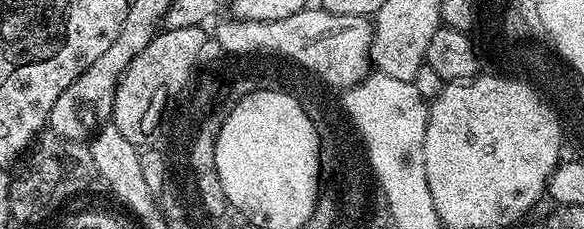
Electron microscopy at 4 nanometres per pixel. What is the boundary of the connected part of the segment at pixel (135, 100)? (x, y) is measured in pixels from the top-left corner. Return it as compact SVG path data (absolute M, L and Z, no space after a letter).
M203 26L160 29L154 40L145 44L142 52L137 52L137 56L117 84L110 117L110 121L119 129L121 136L129 140L129 144L143 148L151 137L156 137L160 129L156 123L160 107L167 101L168 94L179 90L181 83L187 78L188 66L191 66L192 59L207 34L208 31Z

